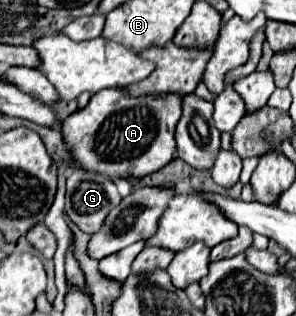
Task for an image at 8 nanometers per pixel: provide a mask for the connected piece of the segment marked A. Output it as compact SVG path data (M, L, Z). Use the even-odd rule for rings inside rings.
M109 88L105 92L97 92L91 96L89 104L63 120L63 144L69 150L71 158L79 168L89 172L105 174L109 180L129 178L139 180L147 174L157 172L165 164L173 160L175 154L175 126L181 116L181 96L179 94L163 94L163 96L141 96L131 98L121 88Z

